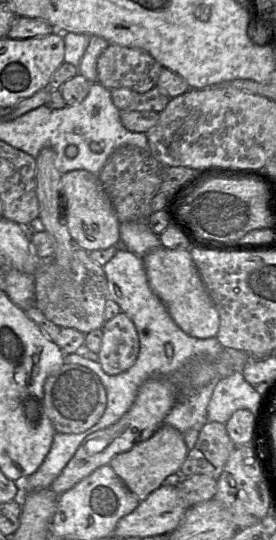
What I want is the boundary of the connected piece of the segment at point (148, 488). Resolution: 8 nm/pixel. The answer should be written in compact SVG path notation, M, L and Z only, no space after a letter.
M163 423L148 440L114 456L109 466L126 487L142 501L159 488L167 476L178 472L187 453L183 434Z

